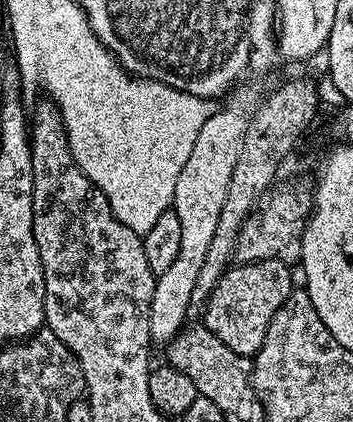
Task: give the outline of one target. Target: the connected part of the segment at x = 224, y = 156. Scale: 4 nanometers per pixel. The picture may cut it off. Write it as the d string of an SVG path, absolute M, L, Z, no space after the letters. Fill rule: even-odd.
M240 84L223 99L224 107L213 109L212 115L202 124L202 132L198 132L198 140L194 140L194 149L190 151L190 160L182 167L182 176L178 176L178 184L174 184L174 200L171 209L176 211L180 225L180 243L178 256L174 256L174 264L166 268L156 279L154 296L150 300L150 316L148 317L148 336L153 343L167 344L180 332L188 318L190 295L194 292L194 284L198 284L198 271L206 260L206 251L210 248L210 240L214 237L214 228L218 228L218 216L222 216L222 204L226 204L226 188L230 188L230 176L234 176L234 160L238 160L238 148L242 148L242 136L246 136L246 128L254 116L258 105L258 97L250 87Z

